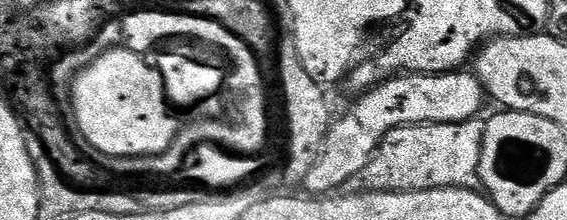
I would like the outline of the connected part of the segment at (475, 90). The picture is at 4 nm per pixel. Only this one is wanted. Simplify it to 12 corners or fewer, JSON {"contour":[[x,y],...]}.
{"contour":[[469,70],[390,76],[329,125],[303,185],[360,177],[391,130],[480,117]]}

